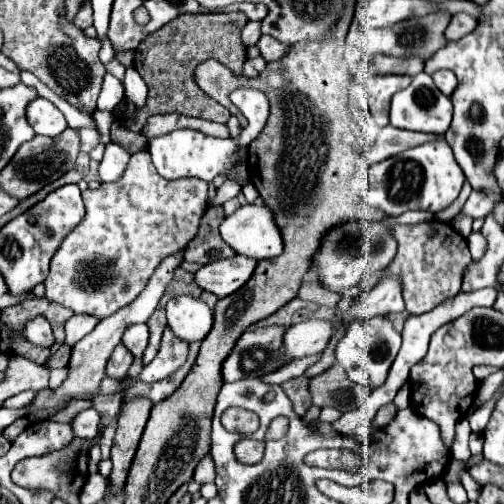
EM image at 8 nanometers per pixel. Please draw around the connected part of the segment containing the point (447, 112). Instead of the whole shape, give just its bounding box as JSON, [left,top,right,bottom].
[391,72,451,134]

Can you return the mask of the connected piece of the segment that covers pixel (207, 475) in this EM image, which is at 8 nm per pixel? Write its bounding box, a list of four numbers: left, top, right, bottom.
[193,458,215,484]

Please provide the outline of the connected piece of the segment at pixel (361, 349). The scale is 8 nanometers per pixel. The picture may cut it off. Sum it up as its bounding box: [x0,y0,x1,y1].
[335,316,401,390]

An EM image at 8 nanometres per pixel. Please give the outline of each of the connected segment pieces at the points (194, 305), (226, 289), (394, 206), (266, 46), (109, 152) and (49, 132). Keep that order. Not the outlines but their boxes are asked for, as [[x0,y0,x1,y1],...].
[[167,296,213,342],[195,256,255,298],[369,140,465,218],[257,36,289,62],[99,144,129,182],[27,98,67,136]]

